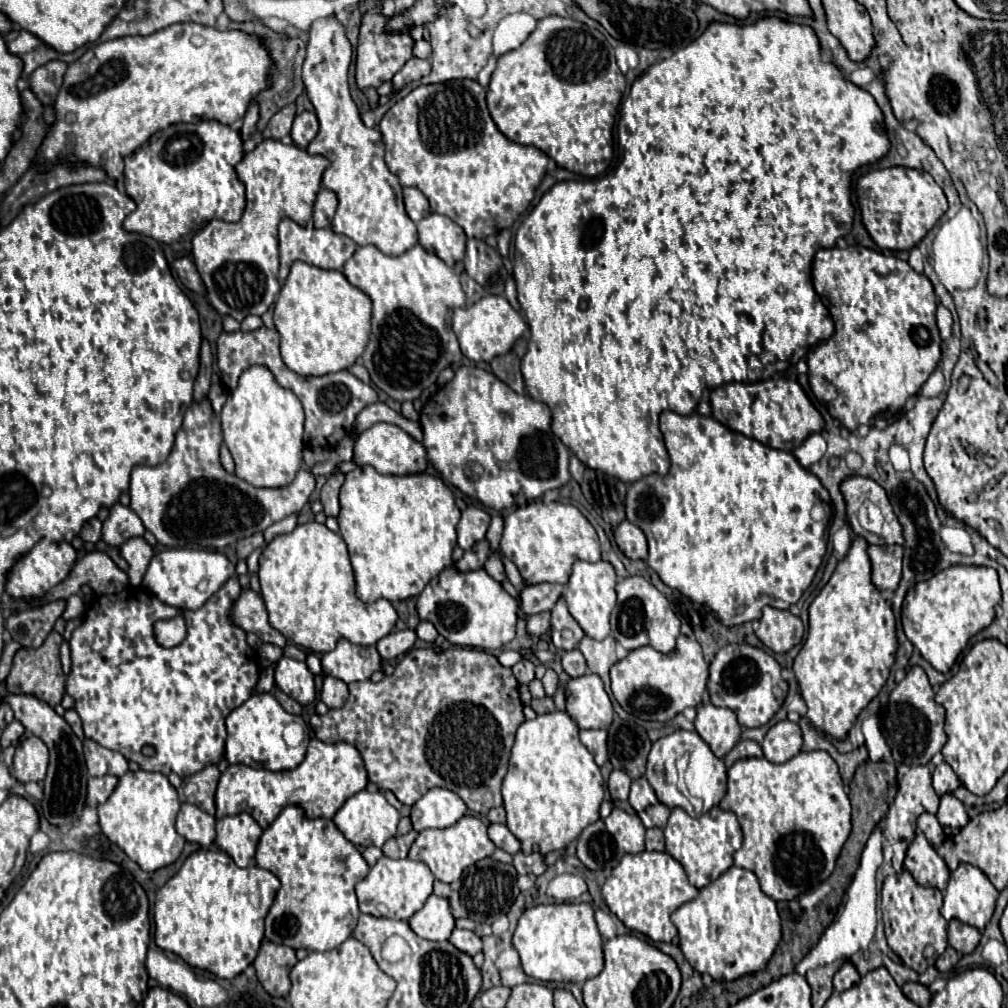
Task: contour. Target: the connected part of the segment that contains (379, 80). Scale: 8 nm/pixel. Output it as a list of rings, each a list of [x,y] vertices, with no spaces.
[[[379,8],[363,16],[363,24],[359,32],[359,48],[357,48],[357,86],[359,88],[369,88],[369,86],[379,88],[383,82],[391,80],[409,58],[413,58],[413,38],[409,34],[387,34],[383,28],[385,22],[387,18],[379,14]]]

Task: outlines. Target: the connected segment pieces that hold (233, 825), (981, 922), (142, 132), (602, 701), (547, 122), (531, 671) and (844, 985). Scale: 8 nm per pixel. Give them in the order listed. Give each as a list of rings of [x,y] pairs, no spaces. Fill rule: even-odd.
[[[247,812],[217,820],[217,846],[225,850],[237,866],[247,868],[255,856],[257,842],[263,830]]]
[[[959,864],[959,868],[951,872],[941,914],[947,921],[957,918],[963,924],[971,924],[983,932],[987,920],[993,916],[997,896],[997,888],[977,866]]]
[[[173,24],[171,28],[163,28],[159,32],[153,32],[151,36],[123,36],[123,38],[115,38],[109,42],[101,42],[95,48],[89,48],[77,62],[69,64],[67,72],[65,72],[65,80],[63,86],[57,94],[57,100],[53,104],[55,108],[55,124],[49,128],[43,144],[39,146],[39,160],[47,160],[47,164],[51,164],[51,160],[67,160],[67,164],[95,164],[105,168],[107,176],[111,178],[113,184],[121,184],[123,180],[123,158],[129,156],[135,148],[139,148],[143,142],[147,142],[157,130],[163,130],[171,124],[179,124],[179,122],[197,122],[197,120],[217,120],[221,124],[233,124],[237,120],[241,120],[247,112],[249,102],[269,86],[269,72],[271,72],[271,58],[267,48],[263,48],[259,44],[257,38],[243,34],[239,30],[227,30],[227,32],[219,32],[215,28],[207,28],[201,24]],[[193,36],[201,36],[203,44],[195,46],[191,42]]]
[[[589,672],[569,678],[565,684],[565,702],[565,712],[579,724],[579,728],[607,730],[611,726],[613,704],[599,676]]]
[[[547,16],[543,20],[539,20],[537,28],[531,32],[531,36],[517,48],[517,50],[511,50],[507,54],[503,54],[497,62],[497,68],[491,76],[491,82],[489,82],[489,88],[487,88],[487,106],[489,106],[489,112],[497,124],[497,128],[513,142],[517,144],[529,144],[529,146],[535,146],[539,150],[543,150],[547,156],[551,156],[557,166],[561,168],[567,168],[571,172],[577,172],[581,176],[601,176],[611,158],[613,158],[613,126],[615,126],[615,118],[617,118],[617,110],[619,110],[619,104],[621,104],[621,98],[623,98],[623,92],[625,92],[625,76],[621,74],[617,62],[615,62],[615,54],[613,54],[613,46],[607,42],[607,38],[599,32],[599,30],[593,30],[581,22],[575,22],[571,18],[561,18],[561,16]]]
[[[521,660],[513,666],[513,674],[519,680],[519,684],[529,686],[529,682],[535,678],[535,666],[529,660]]]
[[[843,964],[837,972],[835,972],[835,976],[833,976],[833,990],[835,992],[843,992],[843,990],[849,990],[851,986],[855,986],[857,982],[859,982],[859,974],[857,974],[857,970],[855,970],[855,966],[853,964]]]

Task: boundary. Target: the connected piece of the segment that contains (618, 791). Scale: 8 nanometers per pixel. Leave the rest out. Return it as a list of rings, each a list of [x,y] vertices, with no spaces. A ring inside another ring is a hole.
[[[613,770],[607,780],[607,788],[609,788],[613,800],[627,800],[629,788],[631,788],[631,778],[623,770]]]

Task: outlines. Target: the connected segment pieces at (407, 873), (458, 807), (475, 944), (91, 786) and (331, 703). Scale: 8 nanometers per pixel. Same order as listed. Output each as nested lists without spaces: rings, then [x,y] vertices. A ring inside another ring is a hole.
[[[383,856],[355,886],[355,894],[359,900],[359,910],[363,914],[375,916],[375,918],[395,918],[395,920],[409,920],[417,910],[423,908],[425,900],[433,892],[433,874],[423,862],[415,860],[391,860]]]
[[[431,788],[411,806],[413,830],[453,826],[467,812],[465,802],[445,788]]]
[[[455,928],[449,942],[469,956],[475,956],[477,952],[481,952],[481,938],[473,930],[457,930]]]
[[[109,774],[103,776],[103,778],[89,778],[85,806],[97,808],[99,804],[103,804],[107,800],[107,796],[113,792],[115,786],[117,786],[117,778],[109,776]]]
[[[327,676],[325,682],[323,682],[323,690],[321,690],[321,702],[327,704],[327,708],[341,708],[345,704],[349,696],[349,690],[347,690],[347,684],[333,678],[333,676]]]

